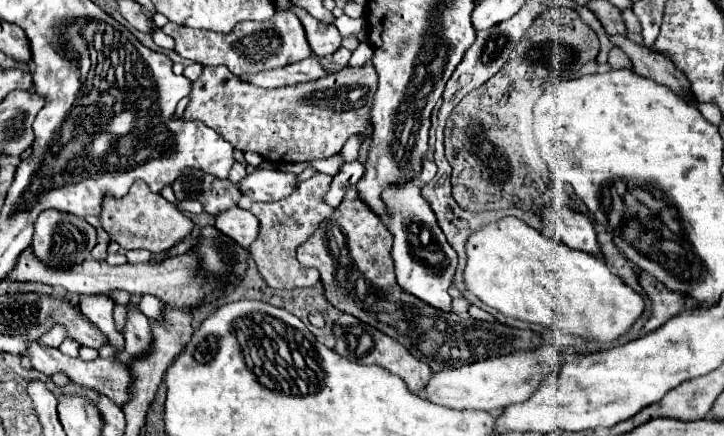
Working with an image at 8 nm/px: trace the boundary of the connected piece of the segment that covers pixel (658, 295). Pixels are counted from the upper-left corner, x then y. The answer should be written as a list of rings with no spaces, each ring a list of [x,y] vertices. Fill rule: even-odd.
[[[646,271],[638,273],[638,283],[644,285],[644,293],[652,301],[652,315],[646,321],[646,325],[642,327],[642,335],[646,335],[646,333],[658,329],[670,317],[674,317],[676,313],[682,311],[682,307],[684,307],[684,295],[678,293],[678,291],[670,291],[660,281],[656,281],[654,277],[650,277]]]

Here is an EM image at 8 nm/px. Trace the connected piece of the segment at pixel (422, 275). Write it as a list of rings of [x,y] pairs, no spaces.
[[[416,181],[386,185],[382,191],[382,201],[388,207],[388,215],[382,221],[394,235],[394,245],[390,253],[394,259],[398,285],[406,289],[406,293],[412,293],[428,305],[436,305],[438,309],[450,311],[452,297],[448,295],[448,287],[452,285],[452,275],[456,271],[458,257],[446,241],[446,235],[442,233],[430,203],[422,197],[422,191]]]

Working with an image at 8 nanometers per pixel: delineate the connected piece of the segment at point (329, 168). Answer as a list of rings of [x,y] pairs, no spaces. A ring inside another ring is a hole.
[[[332,155],[328,159],[320,159],[309,162],[310,167],[314,168],[318,172],[328,173],[328,175],[336,175],[342,167],[342,159],[340,155]]]

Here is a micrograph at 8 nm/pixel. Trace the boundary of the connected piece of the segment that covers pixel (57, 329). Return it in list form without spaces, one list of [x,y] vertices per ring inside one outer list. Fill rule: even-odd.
[[[56,323],[48,333],[44,333],[44,335],[40,337],[40,343],[50,345],[50,347],[58,347],[64,339],[66,339],[66,327],[60,325],[60,323]]]

